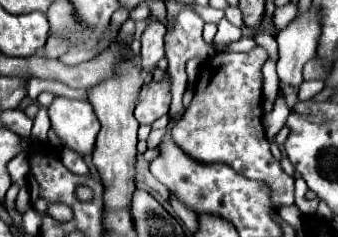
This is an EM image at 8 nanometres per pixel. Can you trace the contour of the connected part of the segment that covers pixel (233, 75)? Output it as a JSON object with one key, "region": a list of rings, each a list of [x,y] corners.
{"region":[[[255,47],[247,53],[215,53],[213,59],[207,59],[203,65],[203,75],[197,81],[193,101],[173,127],[173,139],[187,155],[201,163],[227,163],[249,179],[267,181],[273,189],[273,205],[279,209],[295,203],[295,181],[271,155],[261,123],[261,67],[267,57],[269,55],[263,47]]]}

